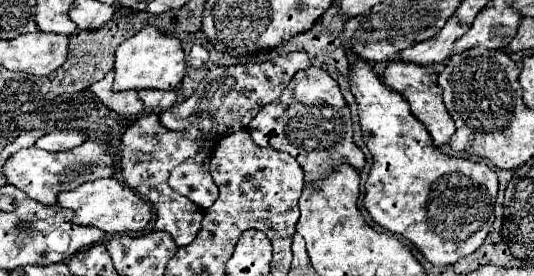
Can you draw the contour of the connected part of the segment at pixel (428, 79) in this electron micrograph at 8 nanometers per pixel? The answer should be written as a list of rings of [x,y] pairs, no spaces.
[[[390,62],[388,68],[384,70],[382,82],[390,90],[402,94],[408,100],[412,114],[428,128],[428,132],[434,140],[434,146],[440,148],[440,146],[448,144],[448,140],[450,140],[450,136],[454,134],[456,128],[454,128],[452,116],[448,114],[448,110],[442,102],[442,88],[438,84],[438,76],[436,76],[432,66],[406,66],[406,62]]]

